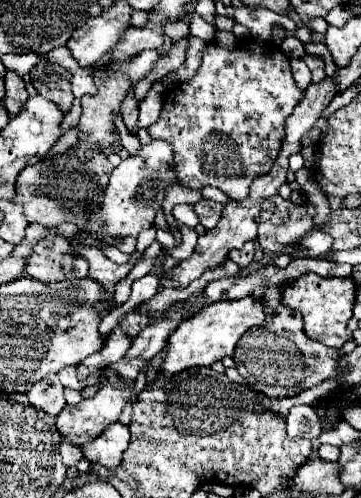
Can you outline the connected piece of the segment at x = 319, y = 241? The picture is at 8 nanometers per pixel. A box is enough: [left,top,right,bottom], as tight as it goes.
[289,228,333,258]

